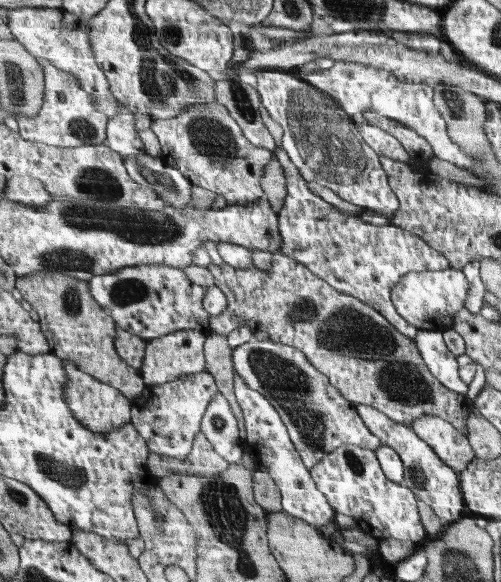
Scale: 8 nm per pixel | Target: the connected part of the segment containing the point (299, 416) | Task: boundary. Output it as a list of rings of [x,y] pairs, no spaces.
[[[252,339],[235,347],[233,361],[236,375],[241,375],[251,389],[263,393],[263,397],[267,397],[271,405],[279,411],[295,447],[302,454],[303,461],[309,469],[313,469],[323,461],[325,456],[330,455],[343,444],[359,445],[363,449],[367,448],[375,452],[384,445],[382,438],[377,437],[367,428],[358,412],[358,406],[343,397],[343,393],[335,385],[331,385],[329,377],[323,375],[311,361],[307,360],[307,356],[301,349],[270,339],[263,342]]]

